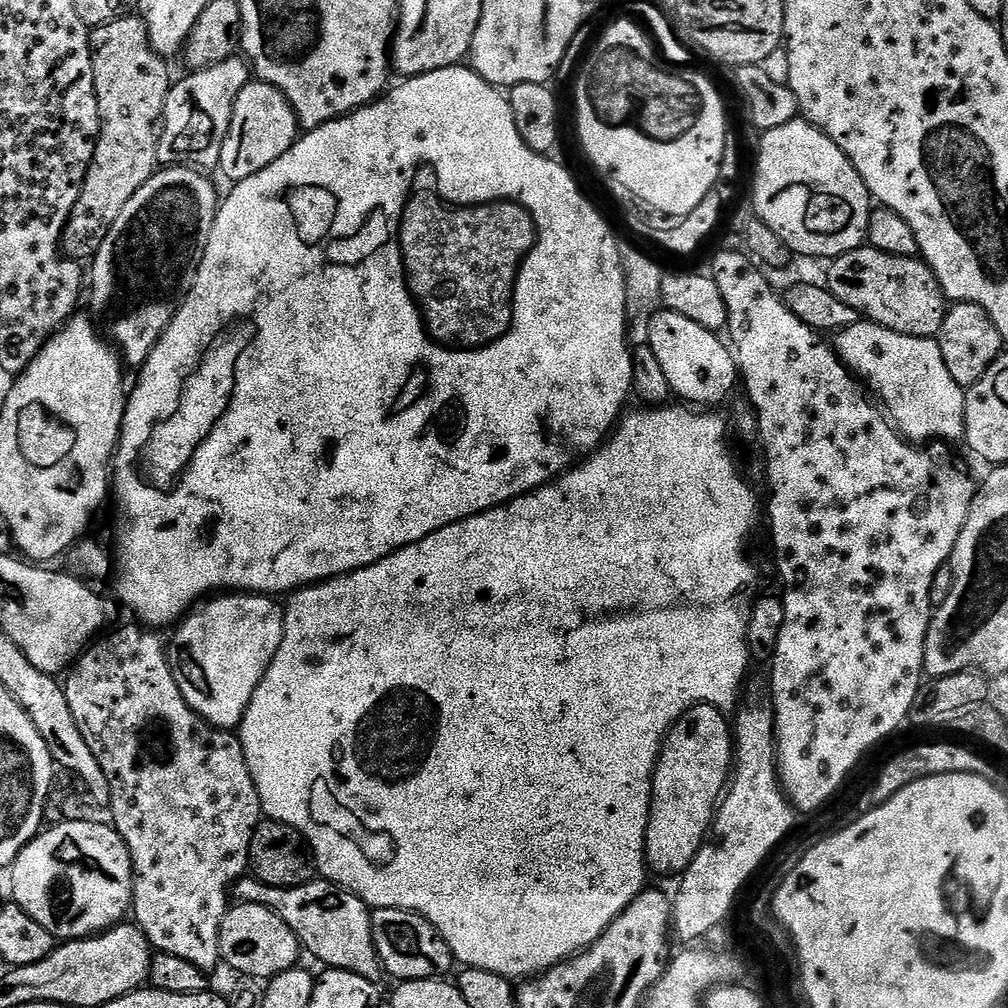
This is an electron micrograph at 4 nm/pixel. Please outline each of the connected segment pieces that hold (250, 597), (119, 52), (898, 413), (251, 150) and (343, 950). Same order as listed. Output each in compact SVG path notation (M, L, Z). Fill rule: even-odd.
M216 594L197 603L175 625L176 644L169 643L166 648L174 682L178 682L182 698L212 727L239 729L250 698L254 698L254 690L258 690L258 682L262 682L274 654L278 654L284 637L284 610L276 603L273 597L263 594Z
M139 15L124 16L103 24L91 33L92 61L94 62L94 86L100 111L100 136L96 139L96 149L90 170L86 174L86 182L82 186L82 194L70 214L68 224L64 228L62 248L71 259L81 262L91 261L96 251L102 246L106 234L110 234L110 226L118 222L118 214L122 214L122 206L146 186L146 182L158 171L160 159L158 146L164 129L164 107L168 91L172 89L174 76L168 73L169 61L159 56L152 48L150 34L146 22Z
M871 322L852 324L849 328L843 329L836 338L834 347L840 359L861 381L868 380L869 389L872 387L874 391L880 392L881 398L884 399L883 407L891 423L905 440L924 442L920 440L932 440L935 436L963 437L965 389L960 388L958 382L954 382L954 378L950 378L950 370L946 370L942 350L935 339L923 340L917 336L898 334L894 330Z
M250 82L238 94L232 107L230 130L222 146L219 171L225 172L232 182L245 180L270 166L286 150L290 150L298 139L296 112L287 98L272 84Z
M248 874L236 881L230 893L236 904L257 904L266 906L296 935L303 951L324 963L325 969L337 968L350 974L358 974L373 982L385 979L384 964L380 961L374 946L372 933L372 912L352 892L340 888L323 878L317 878L302 886L279 888L263 884Z

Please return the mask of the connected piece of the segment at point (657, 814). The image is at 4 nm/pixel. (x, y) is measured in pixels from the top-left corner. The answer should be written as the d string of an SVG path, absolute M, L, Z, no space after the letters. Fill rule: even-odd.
M696 704L693 708L689 708L685 712L684 717L669 730L664 738L664 747L660 750L660 757L656 763L656 773L652 776L652 809L648 815L648 829L646 830L646 838L644 839L644 859L647 867L653 873L656 872L660 876L672 876L683 874L690 866L690 862L698 854L698 850L703 846L706 837L709 835L716 809L730 783L730 773L734 768L734 732L730 727L730 720L720 709L715 708L712 704Z

